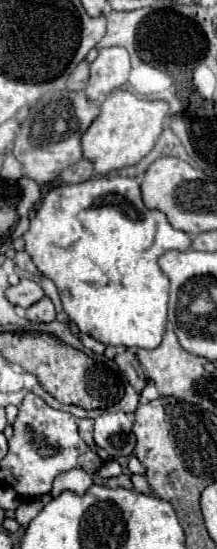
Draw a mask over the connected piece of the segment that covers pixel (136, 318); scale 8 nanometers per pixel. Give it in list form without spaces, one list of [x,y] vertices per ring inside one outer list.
[[[96,176],[82,184],[52,188],[44,196],[36,218],[30,220],[24,242],[36,268],[58,288],[64,312],[80,332],[106,346],[144,350],[160,346],[168,322],[168,278],[160,272],[158,258],[168,250],[188,250],[190,238],[186,232],[172,228],[164,212],[144,206],[136,178]]]

